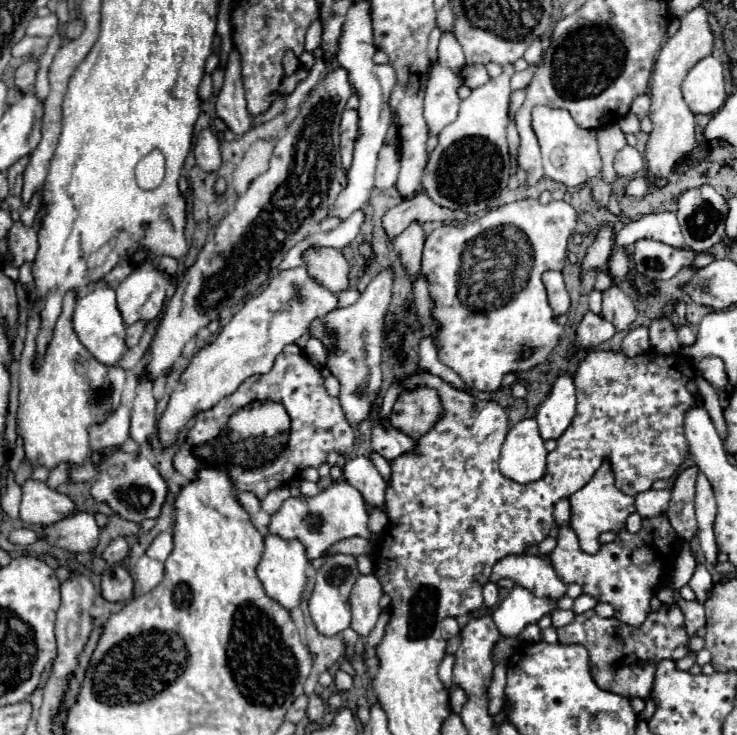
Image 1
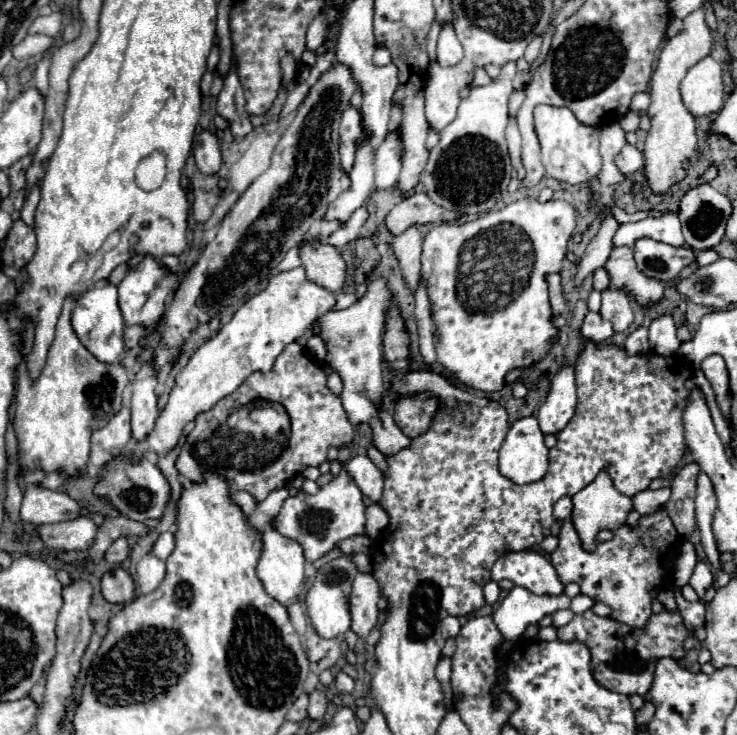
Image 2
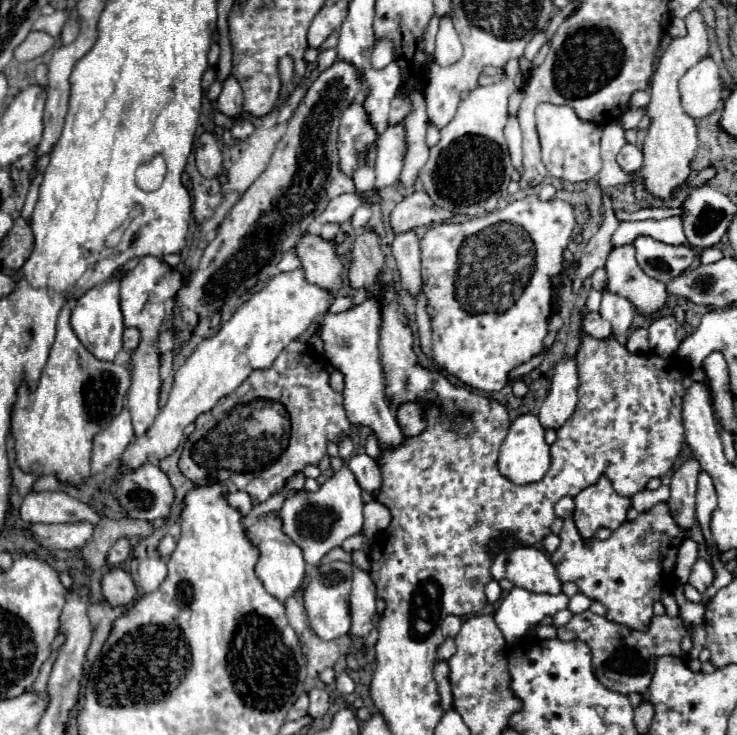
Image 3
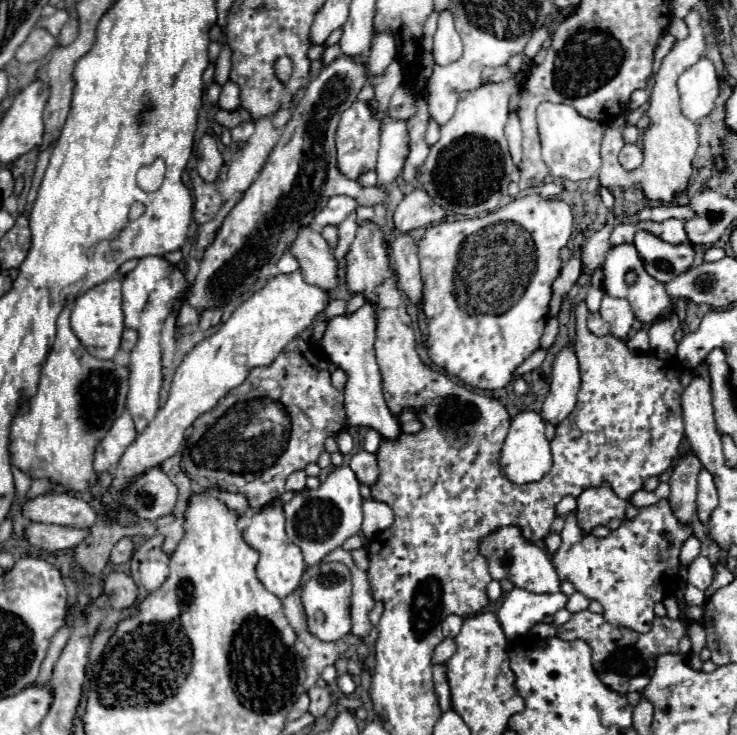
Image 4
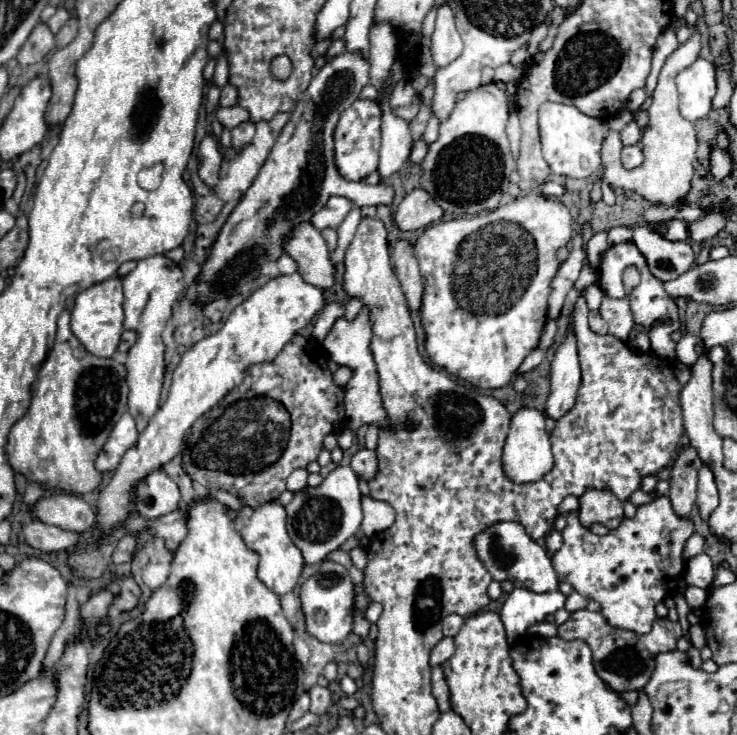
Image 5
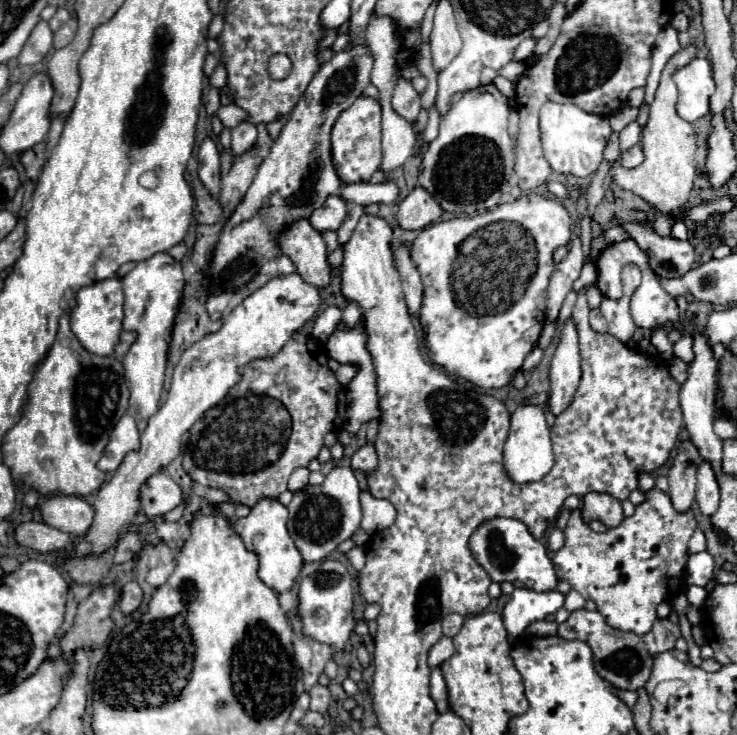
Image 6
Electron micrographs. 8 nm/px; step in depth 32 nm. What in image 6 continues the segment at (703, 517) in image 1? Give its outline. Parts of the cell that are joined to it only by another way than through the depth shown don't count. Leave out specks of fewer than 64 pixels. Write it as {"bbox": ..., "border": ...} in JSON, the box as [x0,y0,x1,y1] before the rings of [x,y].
{"bbox":[696,460,720,516],"border":[[[704,460],[698,468],[698,482],[696,482],[696,502],[704,516],[712,516],[720,502],[720,486],[716,480],[716,472],[708,460]]]}

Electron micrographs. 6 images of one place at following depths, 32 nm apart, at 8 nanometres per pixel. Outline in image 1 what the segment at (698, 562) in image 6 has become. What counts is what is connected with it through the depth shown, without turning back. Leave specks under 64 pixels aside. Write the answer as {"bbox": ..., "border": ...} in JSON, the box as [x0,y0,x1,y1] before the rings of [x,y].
{"bbox":[688,564,714,604],"border":[[[698,564],[698,566],[696,566],[694,576],[692,576],[692,580],[688,582],[688,586],[696,592],[696,600],[704,604],[708,590],[714,586],[712,576],[710,576],[710,572],[708,572],[708,568],[706,568],[704,564]]]}

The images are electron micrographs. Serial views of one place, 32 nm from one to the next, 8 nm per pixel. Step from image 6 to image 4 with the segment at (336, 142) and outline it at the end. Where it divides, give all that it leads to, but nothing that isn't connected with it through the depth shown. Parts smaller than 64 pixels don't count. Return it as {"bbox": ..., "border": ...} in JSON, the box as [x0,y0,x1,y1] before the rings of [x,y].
{"bbox":[336,102,380,180],"border":[[[354,102],[348,110],[342,112],[342,118],[336,130],[338,170],[350,180],[358,180],[360,172],[368,172],[376,168],[378,146],[380,146],[380,120],[376,118],[376,110],[368,102]]]}

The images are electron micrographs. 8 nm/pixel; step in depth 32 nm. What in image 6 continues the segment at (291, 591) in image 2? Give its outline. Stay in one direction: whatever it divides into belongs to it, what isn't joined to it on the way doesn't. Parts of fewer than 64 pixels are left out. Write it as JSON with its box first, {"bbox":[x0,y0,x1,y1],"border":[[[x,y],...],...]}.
{"bbox":[232,498,304,592],"border":[[[260,498],[252,508],[250,514],[238,520],[232,520],[232,528],[236,534],[242,538],[244,546],[254,552],[260,560],[260,570],[258,576],[266,586],[270,586],[274,592],[284,592],[290,590],[304,560],[300,552],[296,550],[288,530],[286,530],[286,520],[288,520],[288,508],[282,506],[276,498]]]}

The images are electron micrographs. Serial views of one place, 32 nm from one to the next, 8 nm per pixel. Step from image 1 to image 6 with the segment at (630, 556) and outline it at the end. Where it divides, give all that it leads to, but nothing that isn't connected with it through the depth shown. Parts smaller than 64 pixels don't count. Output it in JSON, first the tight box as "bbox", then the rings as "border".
{"bbox":[552,488,696,634],"border":[[[652,488],[646,492],[646,500],[636,506],[636,512],[630,518],[624,518],[620,526],[610,528],[606,532],[592,532],[588,524],[582,520],[580,510],[572,510],[568,526],[564,528],[566,544],[562,550],[558,550],[552,558],[556,576],[560,580],[568,580],[570,586],[580,592],[586,600],[594,600],[598,606],[598,612],[606,618],[606,622],[622,632],[634,632],[634,634],[646,634],[652,624],[656,622],[656,606],[664,600],[678,594],[680,582],[684,582],[686,574],[686,562],[688,562],[688,540],[692,532],[696,530],[696,518],[692,510],[678,512],[670,496],[658,488]]]}

